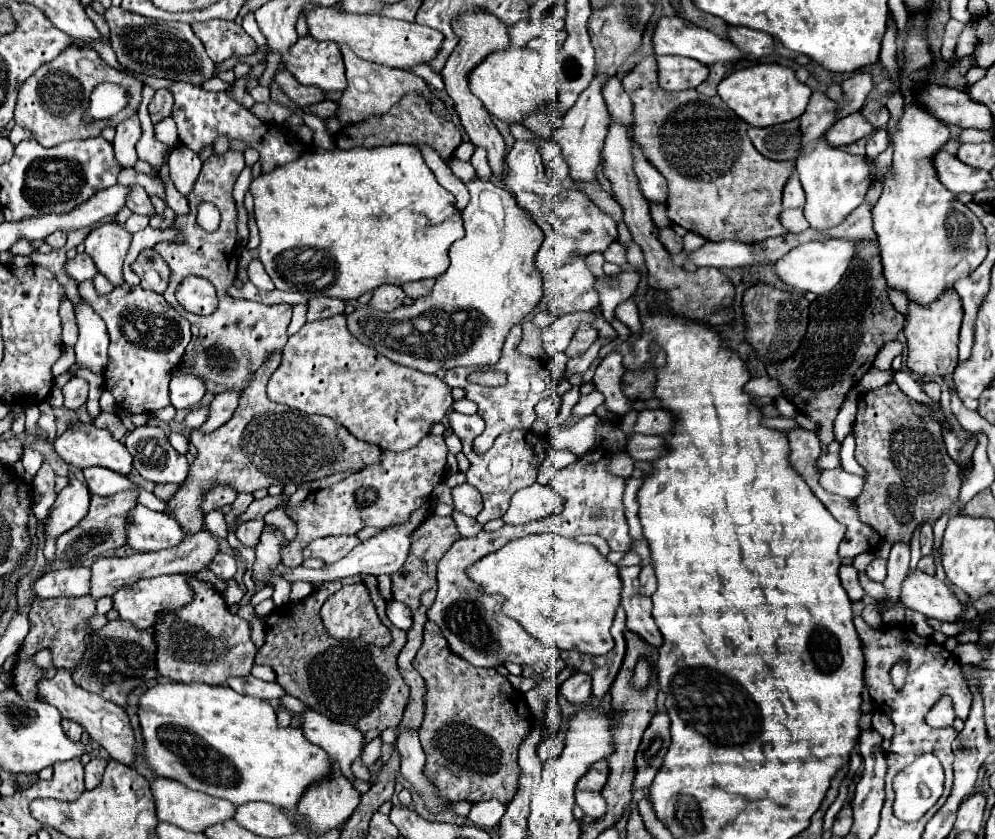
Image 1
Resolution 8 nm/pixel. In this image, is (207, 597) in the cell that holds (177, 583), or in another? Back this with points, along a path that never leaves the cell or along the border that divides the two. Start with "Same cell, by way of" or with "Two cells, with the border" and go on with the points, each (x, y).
Two cells, with the border (169, 610), (180, 608), (191, 602), (192, 590), (189, 586), (189, 580), (192, 577), (203, 580), (203, 582), (210, 584), (215, 590), (223, 593)

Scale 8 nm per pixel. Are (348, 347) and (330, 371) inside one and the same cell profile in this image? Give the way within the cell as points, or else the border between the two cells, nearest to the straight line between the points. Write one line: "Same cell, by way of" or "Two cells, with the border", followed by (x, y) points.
Same cell, by way of (336, 365)

